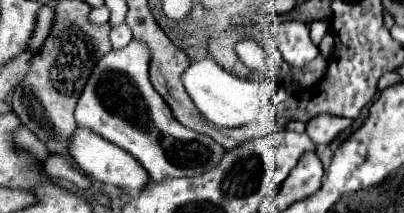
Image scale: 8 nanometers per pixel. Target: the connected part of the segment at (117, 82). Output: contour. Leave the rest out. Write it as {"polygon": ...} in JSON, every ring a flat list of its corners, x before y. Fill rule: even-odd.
{"polygon":[[136,39,128,47,102,57,76,105,78,125,92,129,106,141,128,151,154,181,162,181,164,177,194,177,214,169,224,149,210,137,182,127,172,117,170,107,148,79,148,63,150,51]]}

